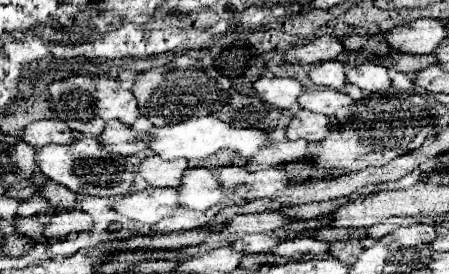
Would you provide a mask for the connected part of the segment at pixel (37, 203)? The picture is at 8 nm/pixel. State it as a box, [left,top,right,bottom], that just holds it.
[16,194,50,216]

